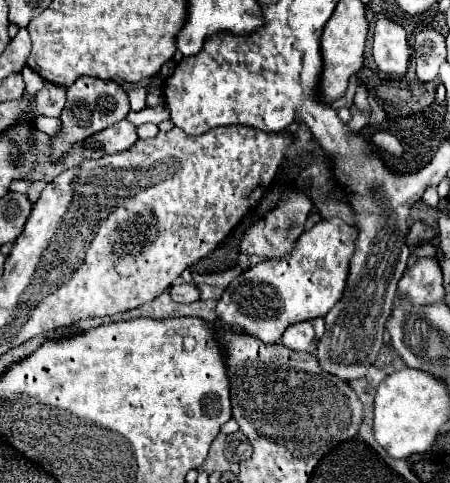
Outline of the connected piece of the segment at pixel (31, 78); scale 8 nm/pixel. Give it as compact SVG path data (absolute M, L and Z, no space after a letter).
M23 68L23 78L25 78L25 84L27 84L27 88L25 88L25 94L29 94L29 96L33 96L37 90L41 90L41 86L45 84L45 80L43 78L39 78L39 74L35 74L31 68Z

